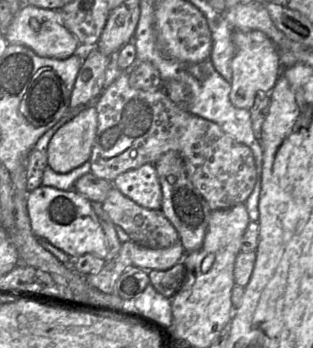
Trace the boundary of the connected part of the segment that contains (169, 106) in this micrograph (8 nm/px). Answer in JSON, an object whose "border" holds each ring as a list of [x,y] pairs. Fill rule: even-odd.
{"border":[[[118,70],[116,72],[116,77],[113,82],[109,86],[104,88],[102,93],[95,100],[94,106],[98,112],[98,127],[89,162],[91,163],[91,173],[93,173],[95,176],[113,182],[115,178],[123,172],[139,168],[146,163],[155,164],[166,152],[177,151],[183,159],[189,179],[191,180],[194,187],[206,200],[211,211],[226,209],[240,203],[245,203],[245,201],[253,191],[256,183],[257,172],[255,159],[251,149],[248,146],[237,142],[233,137],[226,134],[216,123],[191,114],[186,109],[182,109],[177,106],[174,102],[171,101],[171,99],[167,96],[163,89],[159,89],[154,92],[135,89],[130,85],[129,74],[126,71]]]}

